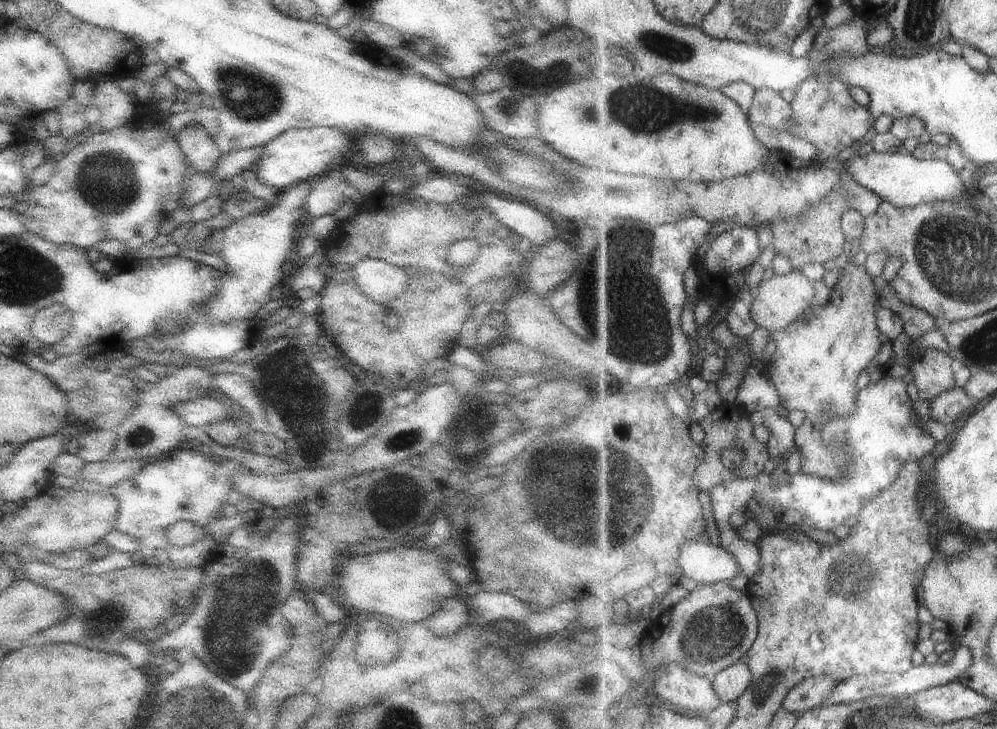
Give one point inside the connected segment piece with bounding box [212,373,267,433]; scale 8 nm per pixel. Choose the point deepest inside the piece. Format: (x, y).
(232, 385)

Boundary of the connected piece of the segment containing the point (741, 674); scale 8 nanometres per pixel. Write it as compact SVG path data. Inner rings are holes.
M738 662L724 668L713 680L713 688L723 703L737 701L753 682L747 662Z

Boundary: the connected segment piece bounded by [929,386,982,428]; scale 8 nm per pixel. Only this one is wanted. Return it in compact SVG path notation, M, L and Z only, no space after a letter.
M963 387L945 391L936 396L930 403L930 414L933 419L954 428L955 420L969 412L969 408L977 408L981 401L970 397Z

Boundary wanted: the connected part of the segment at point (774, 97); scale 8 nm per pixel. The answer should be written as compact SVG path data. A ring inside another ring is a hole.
M763 87L758 90L755 104L749 109L748 116L752 126L765 125L778 131L790 132L793 109L779 91Z

